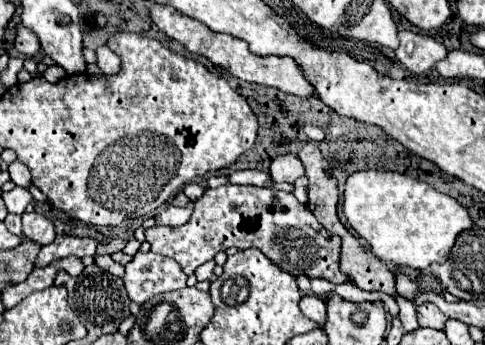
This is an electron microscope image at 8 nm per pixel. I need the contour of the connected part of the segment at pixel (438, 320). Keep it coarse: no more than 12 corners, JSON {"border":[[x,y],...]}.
{"border":[[432,303],[416,307],[420,327],[444,329],[448,317]]}

